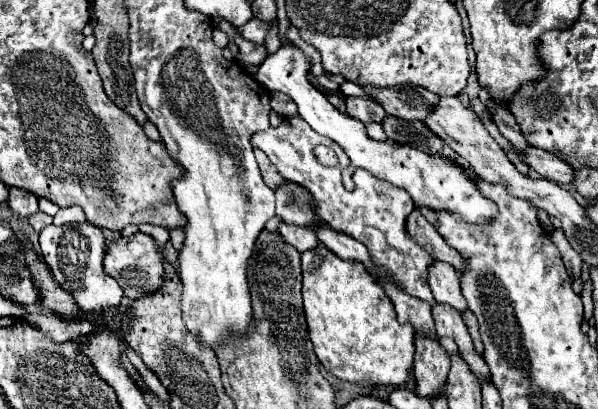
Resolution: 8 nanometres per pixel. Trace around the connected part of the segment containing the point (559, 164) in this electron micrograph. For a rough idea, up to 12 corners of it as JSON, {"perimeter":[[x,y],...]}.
{"perimeter":[[548,150],[524,152],[526,164],[558,184],[574,180],[576,170]]}

